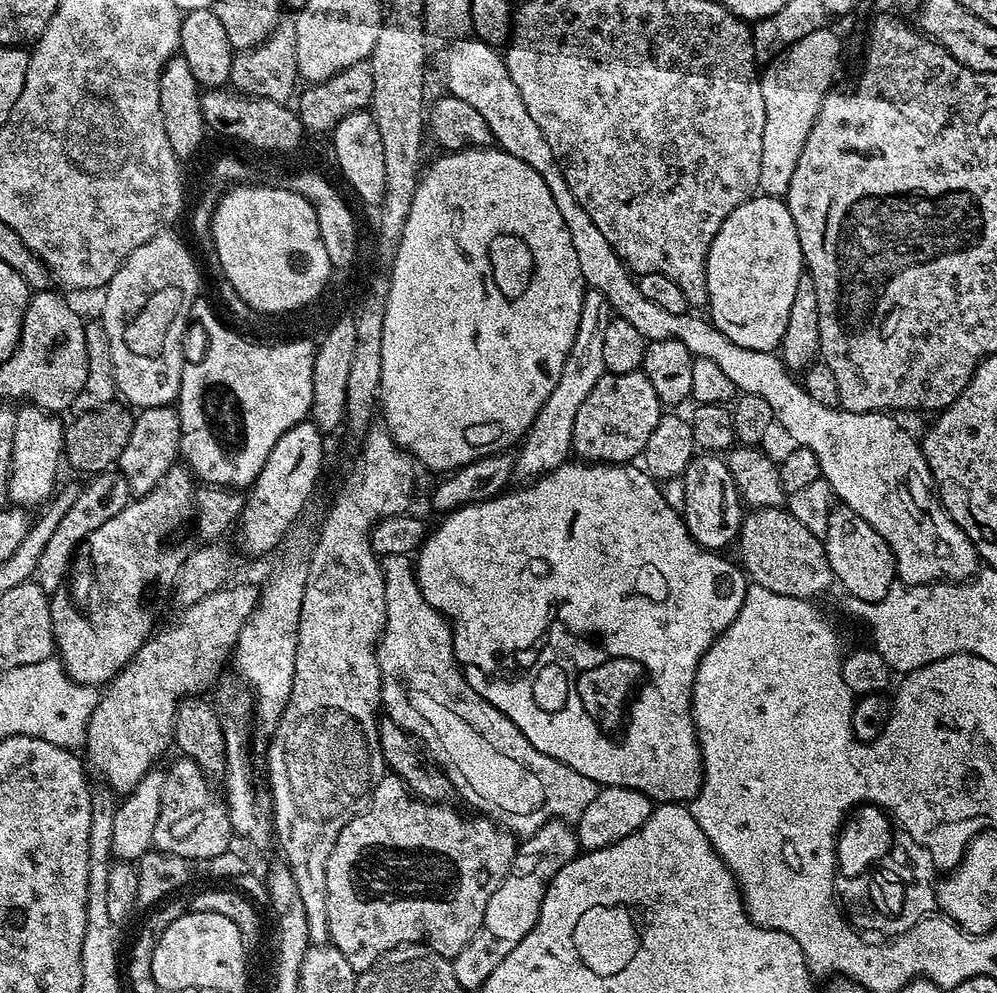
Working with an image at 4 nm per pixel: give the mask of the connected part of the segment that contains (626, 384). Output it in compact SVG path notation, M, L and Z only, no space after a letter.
M643 371L630 374L609 372L598 378L598 386L590 390L586 402L582 402L578 410L578 418L574 418L572 452L580 455L577 457L584 462L627 464L635 461L643 453L661 415L658 394L654 394L654 386L650 386L650 378L646 378Z

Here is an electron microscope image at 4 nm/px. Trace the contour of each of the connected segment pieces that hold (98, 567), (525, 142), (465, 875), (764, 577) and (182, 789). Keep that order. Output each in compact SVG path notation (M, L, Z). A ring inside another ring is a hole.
M173 466L171 470L150 490L150 494L137 496L129 499L128 505L114 518L102 522L98 530L88 535L86 549L88 556L92 559L92 572L96 575L96 593L88 604L88 612L76 608L76 604L67 596L67 591L51 593L50 596L50 618L52 629L56 639L55 655L60 664L66 670L70 678L79 684L91 684L93 686L107 685L113 678L131 662L132 656L138 654L138 650L153 635L152 612L148 609L148 587L159 582L163 576L168 576L177 571L175 564L176 552L168 545L168 536L172 536L180 528L184 519L189 519L194 504L194 477L187 467Z
M458 38L449 44L452 45L444 52L444 84L448 87L445 89L454 98L462 98L462 102L470 102L470 106L474 106L474 110L482 114L486 126L490 126L495 147L501 148L509 156L518 158L520 164L531 166L538 174L542 174L544 187L548 188L552 195L552 204L558 206L560 223L568 232L568 242L574 246L576 268L582 270L585 285L598 290L598 294L602 294L602 298L610 302L613 313L619 319L630 322L630 326L634 326L634 330L642 334L644 341L674 338L682 342L682 346L686 346L686 350L690 350L693 357L710 358L710 362L715 362L729 376L730 382L734 382L737 393L754 394L763 398L770 405L773 421L792 439L791 443L814 450L814 458L818 458L820 475L832 487L833 497L841 505L854 510L854 514L866 518L866 522L870 522L870 526L874 526L874 530L882 534L886 546L890 546L896 559L896 575L899 583L935 584L940 581L959 582L972 579L981 567L980 555L977 554L970 538L966 538L964 531L948 517L948 511L940 504L940 498L934 491L932 475L924 457L921 441L917 437L915 440L892 417L895 415L888 412L846 412L839 406L827 408L822 406L822 402L814 402L814 398L806 394L803 383L784 365L784 361L776 352L746 350L746 346L738 346L730 342L726 334L722 334L712 325L711 319L703 315L700 317L700 314L693 314L691 311L670 314L666 310L661 310L654 302L642 298L642 290L638 290L628 265L621 260L614 246L606 242L602 230L594 226L590 214L586 214L578 198L574 198L574 192L570 190L562 174L560 163L554 158L554 150L550 150L550 142L546 142L546 134L542 134L534 118L530 118L526 110L526 102L522 102L522 94L518 94L518 86L514 86L514 78L510 78L510 70L506 66L503 55L493 45L475 38Z
M386 774L376 783L366 807L357 811L352 821L342 830L342 834L338 834L338 842L334 842L334 850L330 850L330 858L326 862L328 939L332 947L338 949L342 958L346 958L346 962L350 962L350 966L358 974L370 970L370 966L374 966L374 962L378 962L378 958L391 948L402 948L410 944L425 943L438 954L451 958L460 953L462 946L466 946L466 942L470 942L470 938L474 938L474 934L482 926L482 914L486 914L486 902L490 902L490 894L498 890L502 878L506 878L512 859L516 857L518 840L507 828L483 814L472 814L472 817L459 816L454 809L448 807L452 806L444 802L429 802L411 795L400 777Z
M787 507L751 509L740 523L739 544L738 560L749 581L758 586L766 586L766 590L774 590L774 594L786 594L801 602L808 602L816 598L812 596L820 596L828 587L833 587L834 577L830 562L826 558L823 539L810 534L810 530L806 530L806 526L802 526L802 522L798 522L798 518L794 518L794 514L790 514Z
M180 754L177 757L177 760L169 768L166 768L164 785L162 786L162 808L158 810L158 822L154 825L152 848L166 856L190 858L191 860L209 860L233 847L234 833L228 817L228 809L225 801L221 797L219 800L212 793L212 788L208 785L209 773L202 771L198 762L194 762L188 756Z

